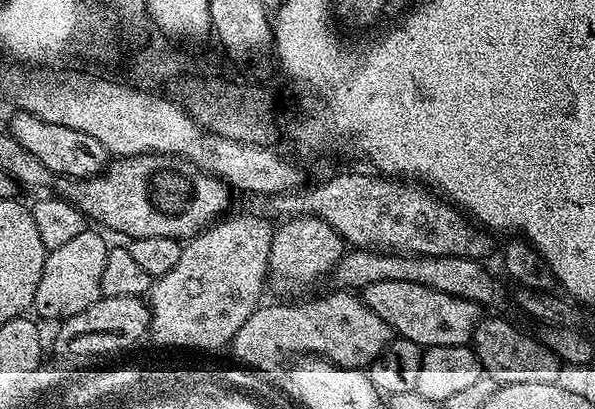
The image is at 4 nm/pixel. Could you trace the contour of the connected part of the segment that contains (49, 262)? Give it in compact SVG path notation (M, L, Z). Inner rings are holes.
M88 228L73 240L66 242L61 248L48 253L45 264L41 268L41 280L37 284L34 313L43 318L62 320L72 318L85 308L89 308L101 297L101 271L105 269L105 256L109 249L106 242L95 228Z

